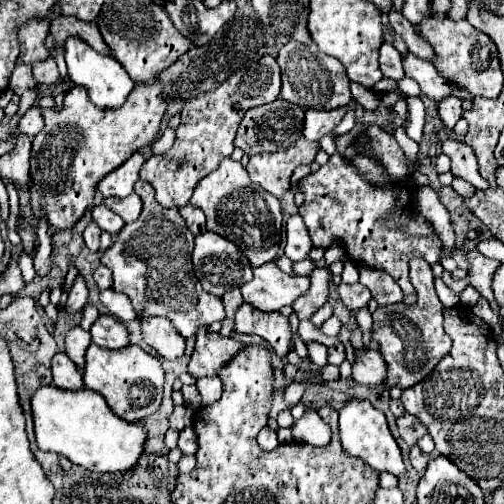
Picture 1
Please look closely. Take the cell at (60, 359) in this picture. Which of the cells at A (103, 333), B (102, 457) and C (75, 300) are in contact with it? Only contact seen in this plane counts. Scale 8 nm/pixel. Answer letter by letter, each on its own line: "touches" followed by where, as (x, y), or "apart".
A: apart
B: touches (67, 388)
C: apart

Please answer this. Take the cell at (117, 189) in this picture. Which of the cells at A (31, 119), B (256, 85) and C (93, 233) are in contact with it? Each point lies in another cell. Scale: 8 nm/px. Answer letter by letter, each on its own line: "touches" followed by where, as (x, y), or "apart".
A: apart
B: touches (140, 169)
C: apart

